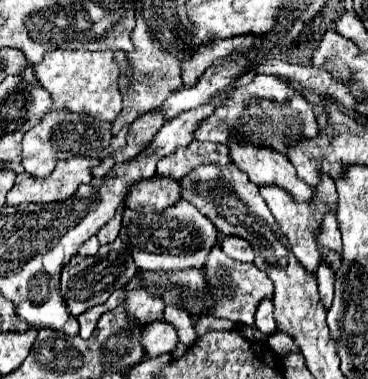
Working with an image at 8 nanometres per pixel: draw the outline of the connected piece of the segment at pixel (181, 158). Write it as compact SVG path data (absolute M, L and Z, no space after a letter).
M193 140L185 148L177 148L171 156L165 156L157 162L157 172L171 178L183 178L189 170L197 168L199 164L227 164L229 162L229 148L225 144L215 142L197 142Z

